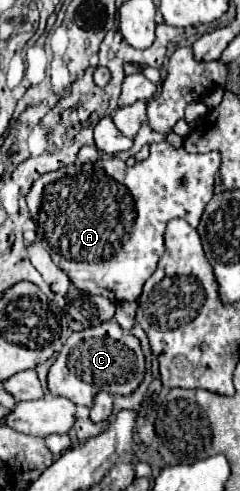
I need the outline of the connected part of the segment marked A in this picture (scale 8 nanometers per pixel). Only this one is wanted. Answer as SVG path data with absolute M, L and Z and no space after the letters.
M169 142L151 144L149 158L129 168L121 158L107 158L95 164L69 164L37 178L27 192L27 206L35 224L43 228L51 250L63 256L63 268L71 282L89 294L101 294L113 304L135 302L145 280L155 272L163 256L163 230L171 218L185 218L193 228L199 224L205 204L213 198L215 174L219 172L219 152L187 154Z

